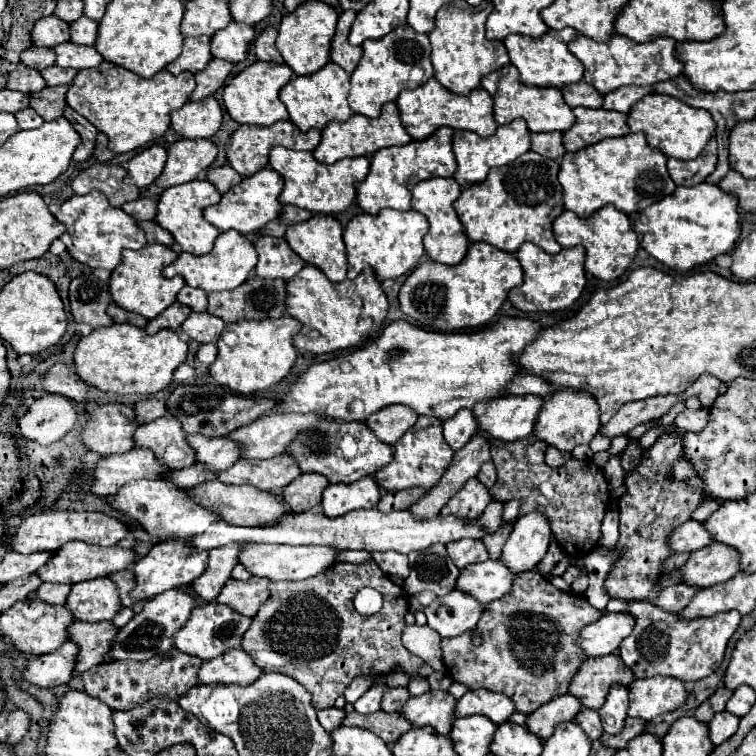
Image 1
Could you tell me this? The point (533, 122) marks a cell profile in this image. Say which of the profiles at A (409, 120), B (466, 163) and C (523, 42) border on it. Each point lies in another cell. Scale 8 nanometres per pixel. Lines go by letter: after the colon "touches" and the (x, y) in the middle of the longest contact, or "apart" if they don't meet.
A: touches (492, 104)
B: touches (515, 119)
C: touches (529, 84)

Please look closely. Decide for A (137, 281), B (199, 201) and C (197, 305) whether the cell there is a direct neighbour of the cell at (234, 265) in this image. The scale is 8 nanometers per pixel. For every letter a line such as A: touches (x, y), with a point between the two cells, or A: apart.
A: touches (173, 276)
B: touches (204, 253)
C: touches (196, 287)

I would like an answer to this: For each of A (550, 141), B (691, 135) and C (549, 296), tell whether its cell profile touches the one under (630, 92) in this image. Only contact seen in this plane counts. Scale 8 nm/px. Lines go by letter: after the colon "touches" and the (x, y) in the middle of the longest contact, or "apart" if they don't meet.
A: apart
B: touches (637, 101)
C: apart

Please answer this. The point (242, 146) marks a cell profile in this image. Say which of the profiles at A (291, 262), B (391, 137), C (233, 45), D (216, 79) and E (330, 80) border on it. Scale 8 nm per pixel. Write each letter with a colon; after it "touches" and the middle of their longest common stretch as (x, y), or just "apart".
A: apart
B: touches (319, 141)
C: apart
D: apart
E: touches (303, 130)

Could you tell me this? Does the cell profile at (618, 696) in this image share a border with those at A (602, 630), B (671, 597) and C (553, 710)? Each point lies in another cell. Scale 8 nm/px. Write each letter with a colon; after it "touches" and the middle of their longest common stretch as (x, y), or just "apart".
A: apart
B: apart
C: apart

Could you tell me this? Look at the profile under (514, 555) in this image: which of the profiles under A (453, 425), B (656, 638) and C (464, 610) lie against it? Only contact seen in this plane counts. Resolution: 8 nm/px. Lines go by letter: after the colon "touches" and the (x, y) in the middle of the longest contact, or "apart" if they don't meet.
A: apart
B: apart
C: apart

